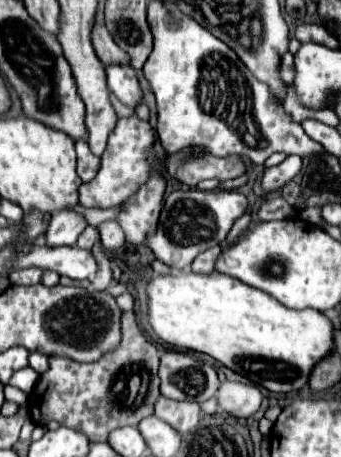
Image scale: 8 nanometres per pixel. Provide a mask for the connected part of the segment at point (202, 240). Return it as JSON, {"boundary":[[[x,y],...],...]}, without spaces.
{"boundary":[[[179,189],[173,191],[163,205],[157,231],[147,237],[149,249],[159,261],[169,267],[185,269],[191,261],[205,249],[221,245],[231,231],[235,219],[239,219],[247,209],[247,197],[237,191],[201,191],[201,189]]]}

